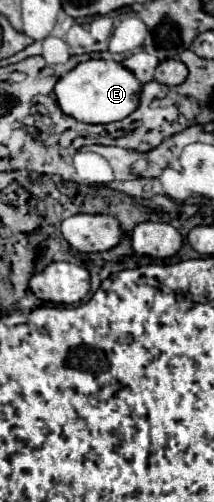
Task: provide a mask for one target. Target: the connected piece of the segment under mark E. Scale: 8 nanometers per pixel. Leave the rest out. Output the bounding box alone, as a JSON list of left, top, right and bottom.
[54,59,142,125]

